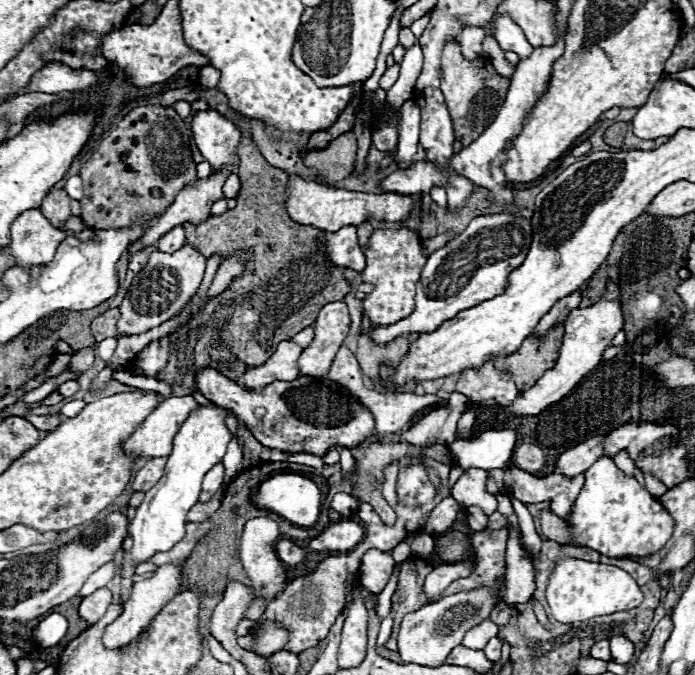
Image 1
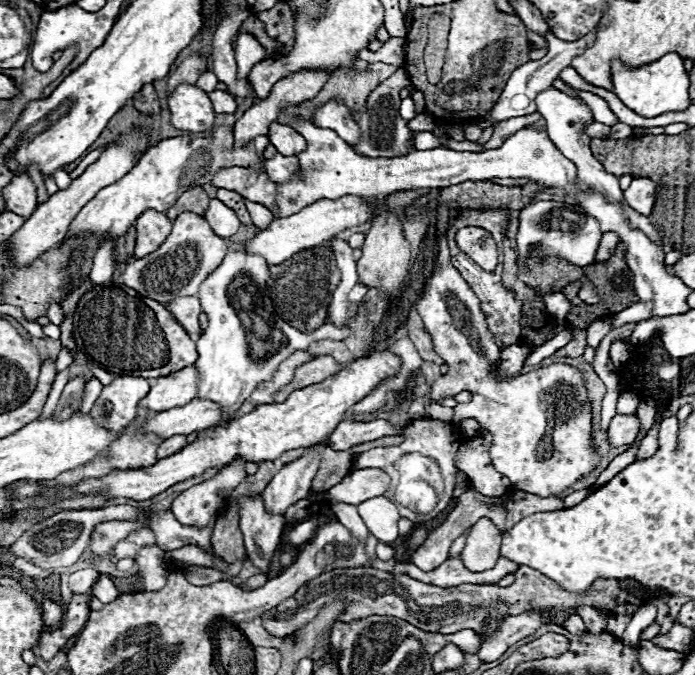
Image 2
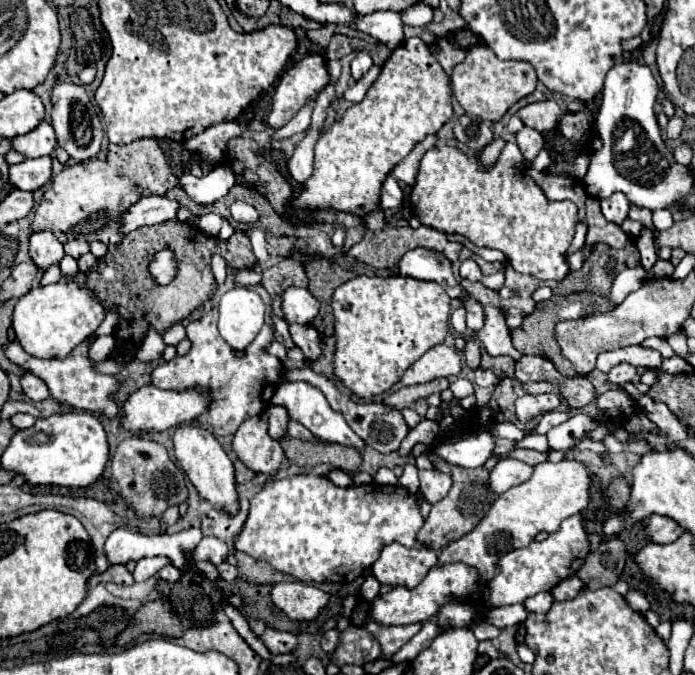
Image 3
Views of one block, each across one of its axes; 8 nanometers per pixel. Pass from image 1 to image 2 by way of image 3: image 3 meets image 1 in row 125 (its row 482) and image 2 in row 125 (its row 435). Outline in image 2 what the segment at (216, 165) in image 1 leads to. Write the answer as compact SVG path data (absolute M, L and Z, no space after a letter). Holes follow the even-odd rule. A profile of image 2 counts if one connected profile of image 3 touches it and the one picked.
M178 84L168 94L172 124L186 132L204 132L214 126L214 108L204 90L194 84Z

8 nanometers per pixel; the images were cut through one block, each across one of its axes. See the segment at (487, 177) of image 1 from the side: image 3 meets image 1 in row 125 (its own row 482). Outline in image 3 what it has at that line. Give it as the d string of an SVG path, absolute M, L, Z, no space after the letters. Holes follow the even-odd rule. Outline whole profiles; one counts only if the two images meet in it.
M502 458L492 470L490 470L490 486L496 494L504 494L512 486L518 486L526 482L534 472L534 466L516 460L516 458Z

